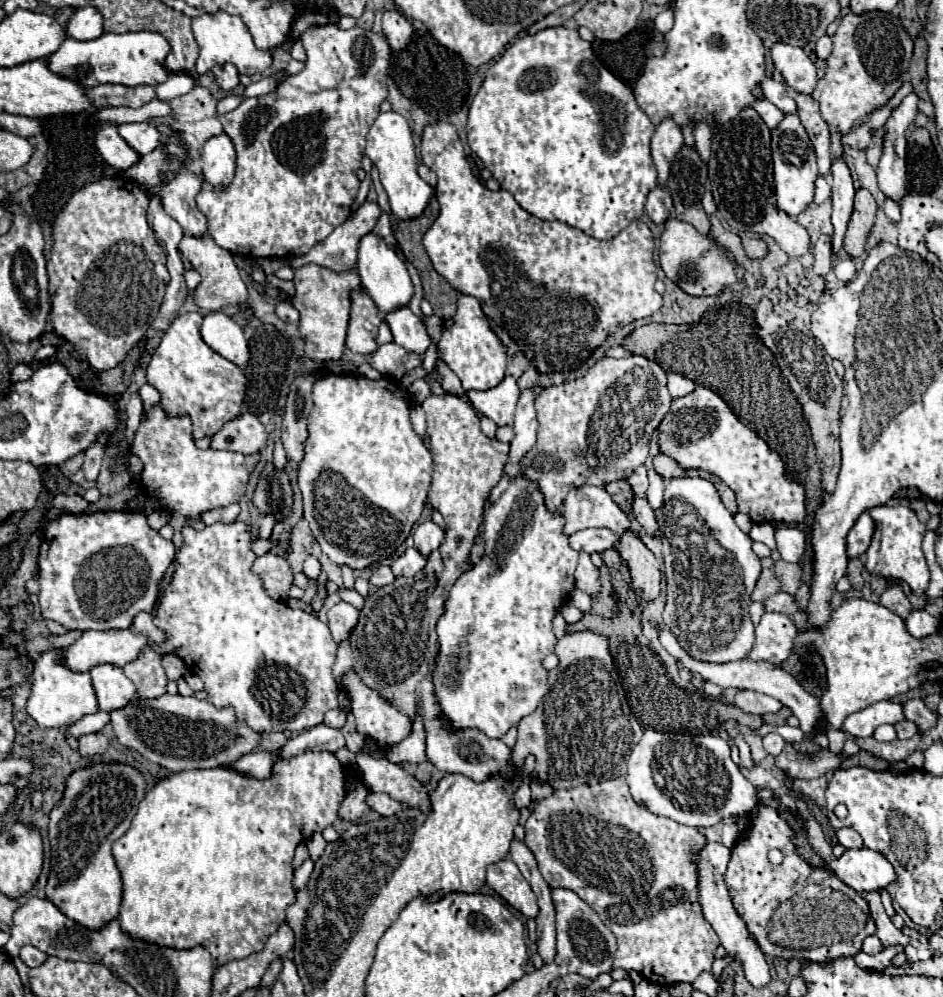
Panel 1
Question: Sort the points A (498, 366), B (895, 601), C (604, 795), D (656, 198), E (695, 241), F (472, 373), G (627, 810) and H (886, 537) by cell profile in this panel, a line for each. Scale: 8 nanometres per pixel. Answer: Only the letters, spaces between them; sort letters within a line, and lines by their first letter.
A F
B
C G
D
E
H

